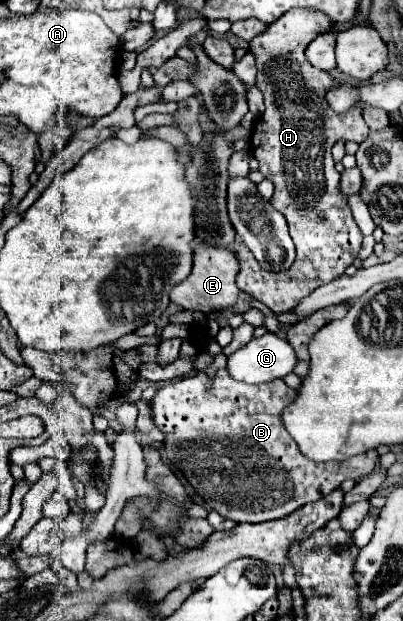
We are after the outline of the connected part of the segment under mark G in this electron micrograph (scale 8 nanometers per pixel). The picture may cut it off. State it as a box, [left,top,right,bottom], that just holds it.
[226,333,298,383]

